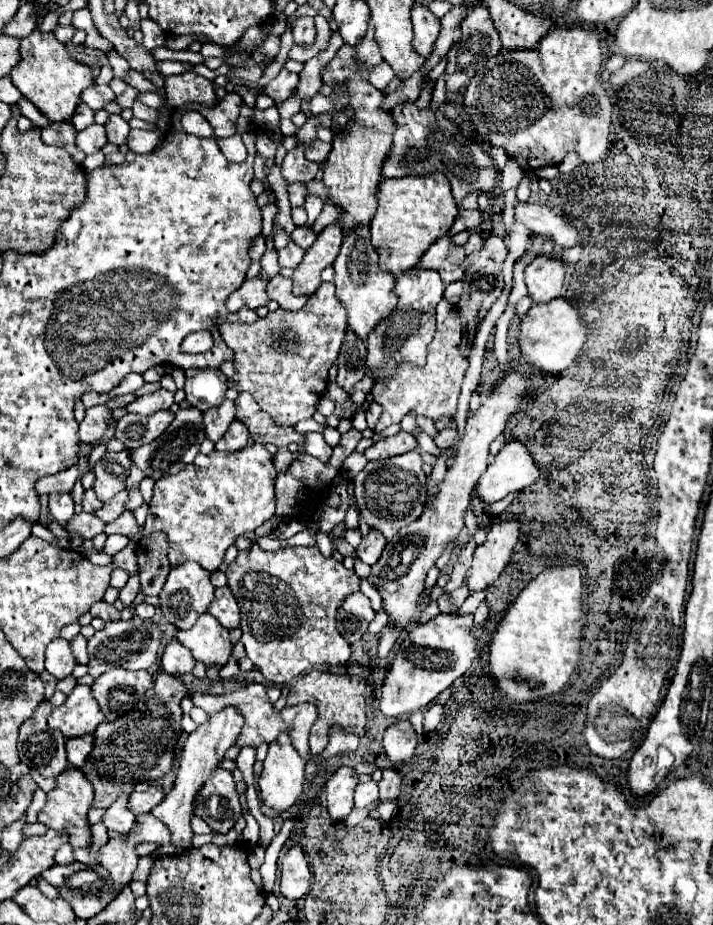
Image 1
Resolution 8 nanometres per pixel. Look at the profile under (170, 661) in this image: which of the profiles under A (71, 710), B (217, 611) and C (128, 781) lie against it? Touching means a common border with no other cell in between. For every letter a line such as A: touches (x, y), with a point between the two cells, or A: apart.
A: apart
B: apart
C: touches (169, 673)

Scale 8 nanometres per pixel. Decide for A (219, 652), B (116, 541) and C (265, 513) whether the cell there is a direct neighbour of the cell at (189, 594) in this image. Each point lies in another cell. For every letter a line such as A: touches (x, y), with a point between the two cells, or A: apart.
A: touches (194, 623)
B: apart
C: touches (195, 563)

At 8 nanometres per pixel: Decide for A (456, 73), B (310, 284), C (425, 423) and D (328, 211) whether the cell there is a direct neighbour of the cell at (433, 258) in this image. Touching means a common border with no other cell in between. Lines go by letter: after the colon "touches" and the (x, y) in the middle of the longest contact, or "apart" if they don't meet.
A: apart
B: apart
C: apart
D: apart

